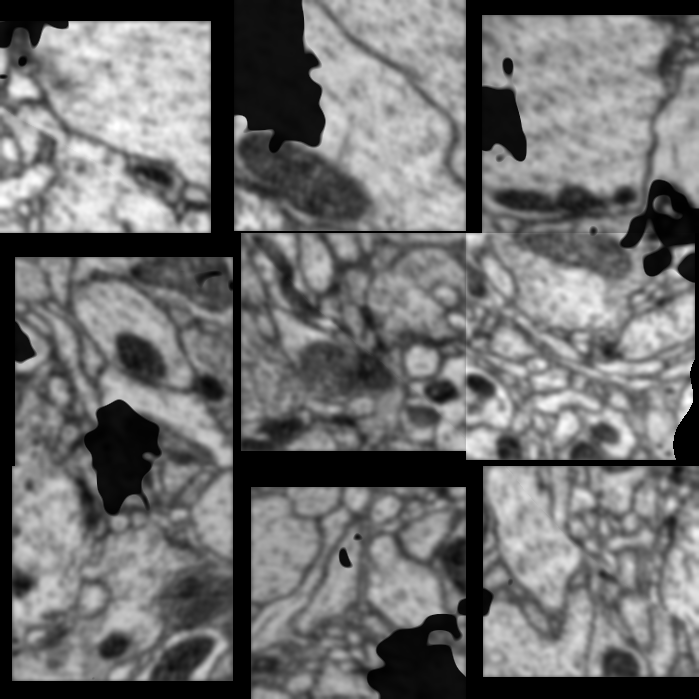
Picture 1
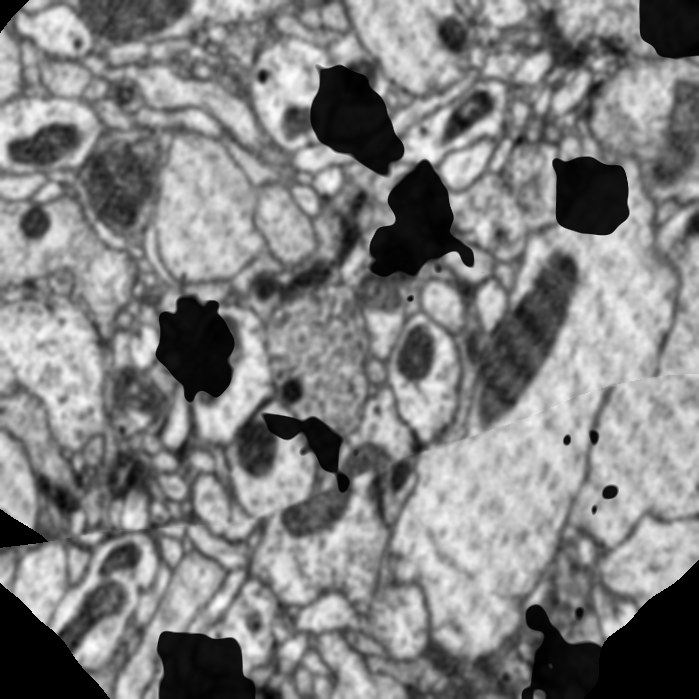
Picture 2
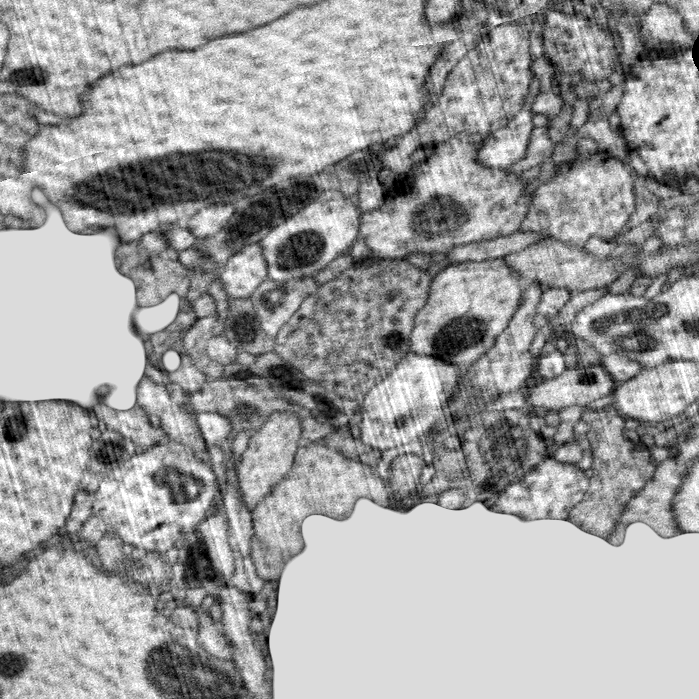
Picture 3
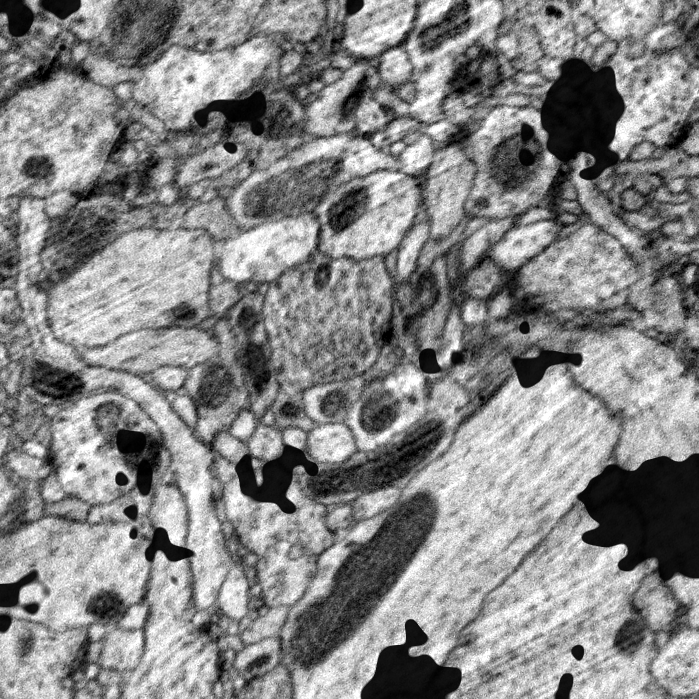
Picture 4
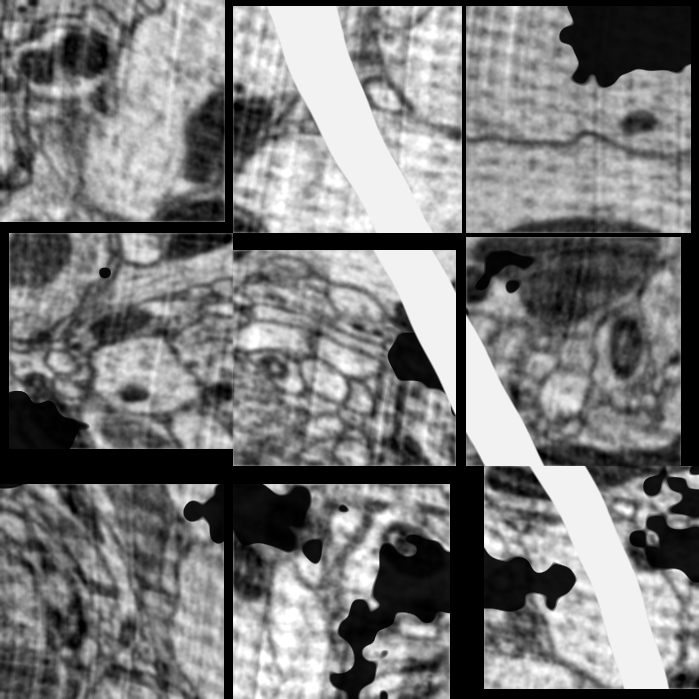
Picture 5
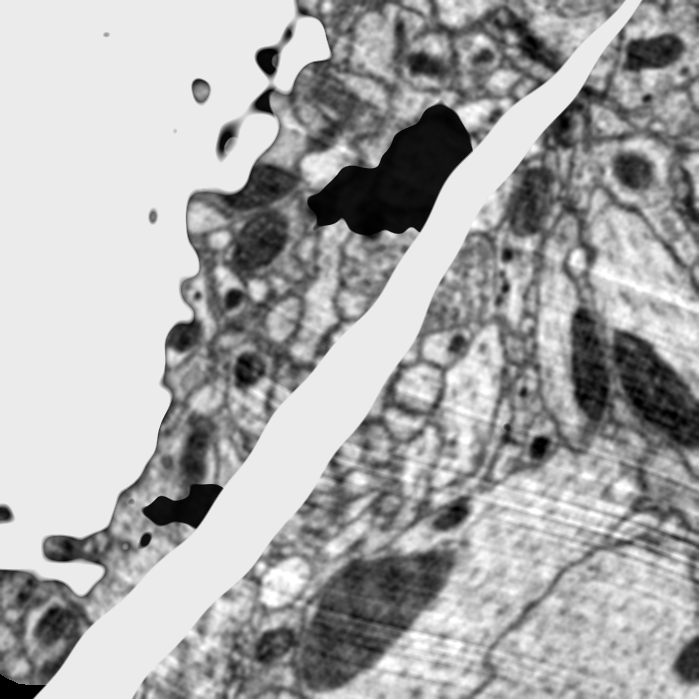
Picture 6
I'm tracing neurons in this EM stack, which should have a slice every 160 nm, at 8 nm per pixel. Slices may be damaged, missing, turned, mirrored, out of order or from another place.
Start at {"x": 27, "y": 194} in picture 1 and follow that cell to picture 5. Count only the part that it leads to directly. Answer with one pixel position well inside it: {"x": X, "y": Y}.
{"x": 136, "y": 246}

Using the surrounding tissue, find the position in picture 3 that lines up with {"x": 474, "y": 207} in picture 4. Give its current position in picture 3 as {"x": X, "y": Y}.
{"x": 507, "y": 215}

